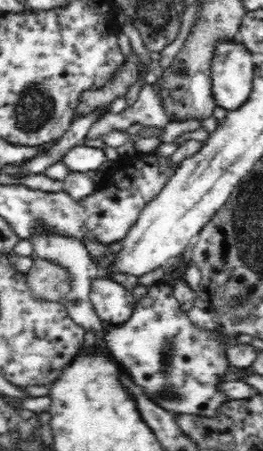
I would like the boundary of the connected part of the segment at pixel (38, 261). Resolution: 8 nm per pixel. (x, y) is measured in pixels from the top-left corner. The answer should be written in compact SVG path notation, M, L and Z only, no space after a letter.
M35 258L26 274L33 296L49 302L60 302L70 292L70 272L61 264L44 258Z

